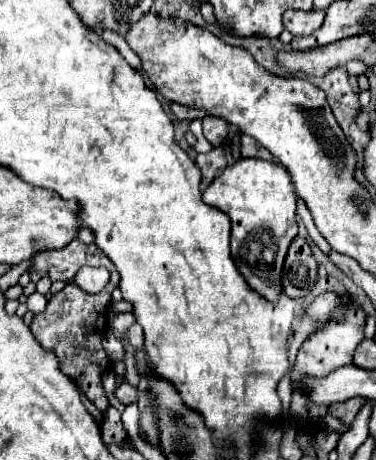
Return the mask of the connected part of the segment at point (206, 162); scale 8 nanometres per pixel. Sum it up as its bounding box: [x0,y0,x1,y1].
[195,147,227,187]

